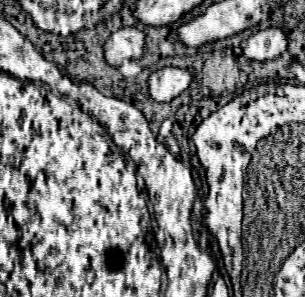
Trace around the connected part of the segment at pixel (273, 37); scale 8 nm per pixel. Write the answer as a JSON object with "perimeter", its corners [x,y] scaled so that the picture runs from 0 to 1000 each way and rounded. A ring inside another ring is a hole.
{"perimeter":[[[872,94],[846,101],[807,135],[800,189],[820,202],[872,209],[911,195],[944,162],[944,121],[925,94]]]}

